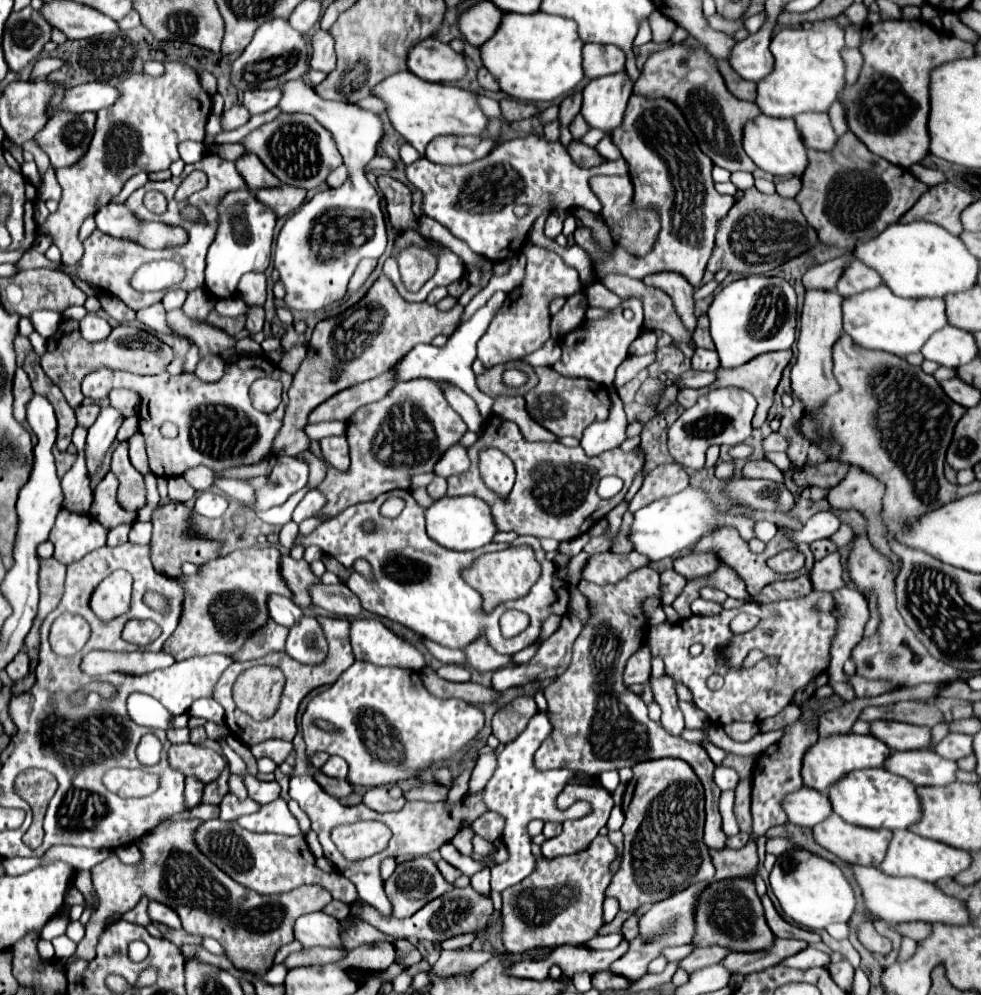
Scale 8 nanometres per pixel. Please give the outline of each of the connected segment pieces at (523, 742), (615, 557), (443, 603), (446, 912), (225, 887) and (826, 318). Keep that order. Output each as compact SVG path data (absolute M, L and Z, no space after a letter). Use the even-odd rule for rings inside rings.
M538 712L530 724L526 726L526 730L512 740L510 744L504 746L504 750L498 754L498 766L494 770L494 776L490 778L490 782L484 788L482 800L486 804L488 810L500 814L506 824L502 830L502 842L508 850L508 860L504 860L502 864L496 864L490 872L492 872L492 890L502 892L518 882L522 882L526 876L532 874L532 870L536 868L536 858L532 856L531 840L526 834L526 824L534 818L540 818L544 822L563 823L566 820L576 820L582 818L586 814L592 812L592 806L586 800L580 800L574 804L574 808L570 810L560 810L554 804L556 796L560 794L560 790L574 778L578 780L590 780L588 774L576 774L574 770L558 770L558 772L536 772L534 764L532 764L532 756L538 750L538 746L548 738L548 734L552 734L552 726L548 724L548 716L544 712Z
M604 552L604 554L590 556L582 576L594 584L612 584L648 564L650 562L648 562L648 558L644 558L644 554Z
M392 490L392 492L378 496L374 502L356 504L356 506L346 508L338 516L322 522L308 536L298 534L296 544L304 546L304 548L318 546L324 554L336 558L340 564L344 564L350 570L352 570L354 560L366 558L372 564L376 582L364 580L358 572L352 572L350 580L346 582L348 588L360 598L362 606L368 612L396 620L396 622L408 626L410 630L418 632L426 640L432 640L432 642L442 644L446 648L464 650L476 638L486 638L488 644L496 652L516 654L522 648L526 648L538 640L538 636L542 632L542 624L548 616L552 616L552 614L564 616L568 612L568 602L570 602L568 588L564 582L562 584L554 582L554 580L562 580L562 578L558 576L556 564L546 558L546 552L542 550L538 538L518 536L512 544L490 542L488 546L478 548L478 550L454 552L454 550L448 550L428 538L426 528L424 528L424 512L426 512L426 508L418 506L418 502L412 498L412 494L408 490ZM390 496L400 496L406 502L402 514L396 520L386 520L380 516L380 504L384 500L388 500ZM368 520L374 524L372 532L364 530L364 522L368 522ZM518 544L528 544L534 548L536 558L542 562L542 576L524 598L500 604L492 612L484 614L482 612L482 596L472 586L468 586L464 582L462 570L472 566L472 562L478 556L482 556L482 550L504 550L508 546L518 546ZM510 608L526 612L530 616L530 626L514 638L504 638L500 634L498 620L500 620L502 612L506 612Z
M452 888L450 892L446 892L444 896L428 902L428 906L420 908L414 916L410 918L384 918L380 916L372 906L362 904L362 902L354 902L350 906L350 912L360 916L364 922L372 924L374 928L378 928L380 932L392 936L392 938L416 938L416 940L430 940L430 942L442 942L446 938L458 936L458 934L466 934L466 932L476 932L478 928L482 928L488 920L488 916L492 914L492 902L484 896L480 896L476 890L468 888Z
M200 818L166 820L138 840L136 846L142 854L140 864L122 864L112 852L104 862L90 870L100 906L86 924L85 936L78 944L76 954L68 958L64 966L70 966L70 962L76 958L93 959L96 956L98 936L105 929L106 918L132 910L140 898L146 896L170 906L180 916L182 928L188 934L200 938L210 936L218 940L226 948L228 960L236 968L264 974L272 966L278 948L294 940L292 926L296 918L318 912L332 902L332 896L328 890L324 890L324 886L300 886L286 894L272 896L264 896L240 886L230 876L220 872L218 866L212 864L210 858L204 856L196 846L194 832L200 822Z
M806 290L806 300L800 318L798 360L792 366L792 392L800 396L806 410L820 406L826 396L838 390L832 378L832 346L844 334L842 330L842 302L844 298L836 290Z

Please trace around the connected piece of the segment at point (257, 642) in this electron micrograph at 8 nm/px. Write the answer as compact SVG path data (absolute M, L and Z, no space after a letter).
M268 620L268 624L258 630L246 644L244 648L234 654L232 658L238 662L246 662L246 660L256 660L266 656L268 652L284 652L284 642L288 638L288 630L272 620Z

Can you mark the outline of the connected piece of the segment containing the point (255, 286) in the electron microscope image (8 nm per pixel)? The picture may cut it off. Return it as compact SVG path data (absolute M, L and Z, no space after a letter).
M244 274L238 284L238 294L248 306L264 306L266 302L266 276L264 274Z

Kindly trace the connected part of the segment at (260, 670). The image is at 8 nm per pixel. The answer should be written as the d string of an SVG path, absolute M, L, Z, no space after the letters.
M256 666L240 674L234 684L234 702L254 720L266 720L274 714L284 688L284 674L272 666Z

